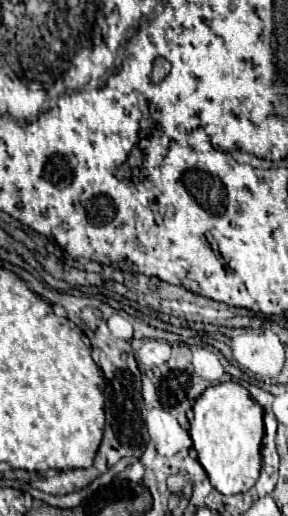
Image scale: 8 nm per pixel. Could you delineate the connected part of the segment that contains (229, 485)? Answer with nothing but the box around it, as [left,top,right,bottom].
[189,381,263,495]

